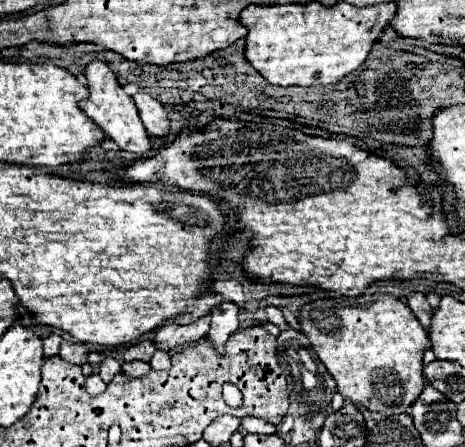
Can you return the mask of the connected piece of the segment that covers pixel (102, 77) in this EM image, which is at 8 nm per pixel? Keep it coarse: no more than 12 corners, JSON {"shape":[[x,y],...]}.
{"shape":[[101,60],[85,66],[79,108],[121,150],[149,150],[131,98]]}

